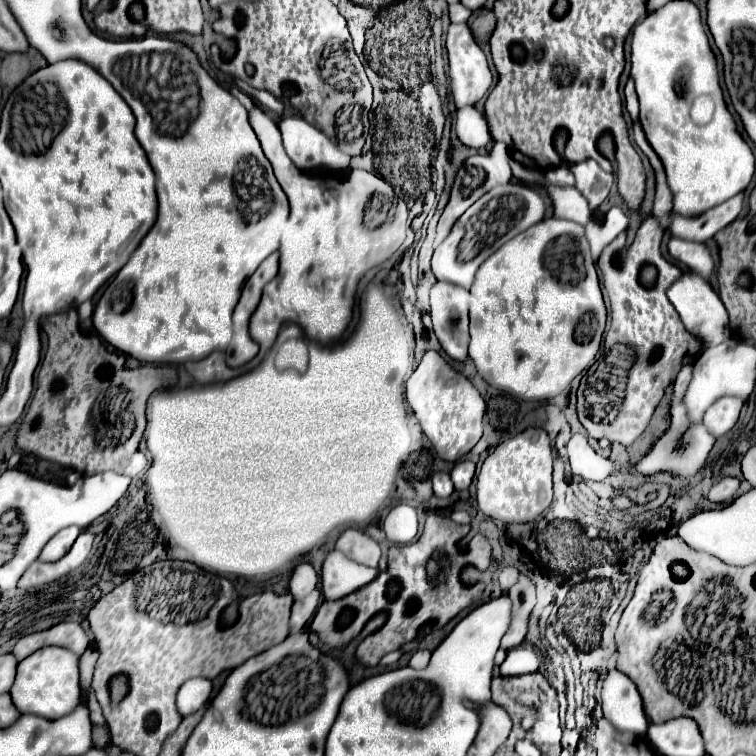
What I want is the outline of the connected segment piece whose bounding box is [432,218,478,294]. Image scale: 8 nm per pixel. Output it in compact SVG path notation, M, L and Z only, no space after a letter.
M458 218L458 222L452 226L452 232L448 234L448 238L434 250L432 272L438 280L462 286L468 290L469 294L478 266L466 266L466 262L458 260L458 244L460 244L462 236L466 234L464 226L468 220L470 218Z

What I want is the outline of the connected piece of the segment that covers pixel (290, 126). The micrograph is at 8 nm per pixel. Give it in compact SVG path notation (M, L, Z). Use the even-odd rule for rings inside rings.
M282 118L278 126L282 132L284 150L300 170L310 170L318 166L330 170L348 168L350 156L340 152L326 134L322 134L316 126L308 124L304 118Z

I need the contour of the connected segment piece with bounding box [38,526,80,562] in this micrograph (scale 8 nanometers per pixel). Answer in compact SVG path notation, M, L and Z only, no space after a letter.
M68 526L68 528L62 528L56 536L50 538L50 542L44 546L44 550L40 552L38 560L42 562L56 562L58 558L62 558L70 546L74 544L74 540L78 538L80 534L80 528L78 526Z

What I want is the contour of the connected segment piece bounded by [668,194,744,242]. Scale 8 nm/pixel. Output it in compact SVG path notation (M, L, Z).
M738 194L730 200L726 200L724 204L694 216L694 218L682 218L678 214L672 216L672 224L668 228L668 232L672 236L684 238L684 240L692 240L692 242L706 242L710 240L718 230L726 228L730 222L734 222L742 210L742 200L744 194Z

